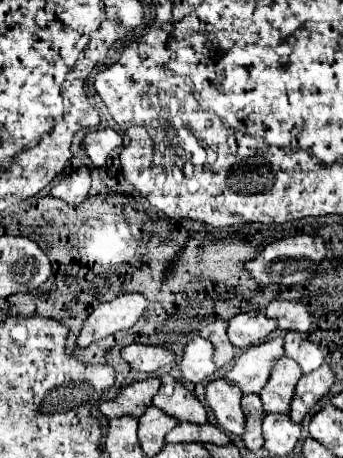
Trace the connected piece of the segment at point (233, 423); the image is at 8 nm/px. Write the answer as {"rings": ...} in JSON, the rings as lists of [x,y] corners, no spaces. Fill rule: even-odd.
{"rings":[[[212,379],[206,385],[206,403],[224,433],[240,435],[244,431],[244,413],[240,409],[242,393],[232,389],[224,379]]]}

